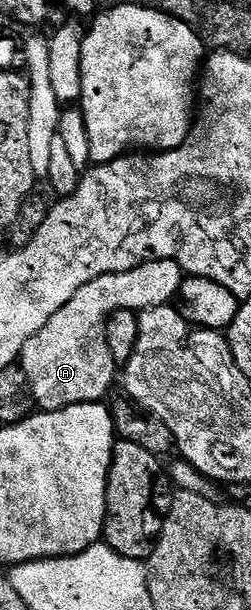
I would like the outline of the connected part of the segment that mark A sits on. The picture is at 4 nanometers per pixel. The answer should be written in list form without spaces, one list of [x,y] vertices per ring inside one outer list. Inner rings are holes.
[[[153,260],[129,272],[106,274],[85,288],[77,288],[65,304],[23,345],[21,365],[27,377],[27,388],[40,411],[60,410],[82,402],[106,399],[111,385],[117,382],[117,363],[107,343],[107,319],[119,310],[142,312],[166,306],[178,295],[185,271],[173,260]]]

